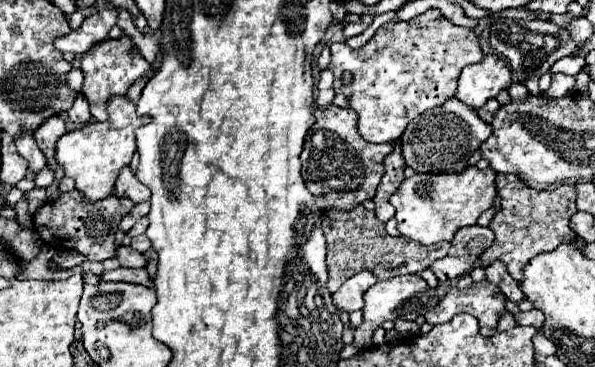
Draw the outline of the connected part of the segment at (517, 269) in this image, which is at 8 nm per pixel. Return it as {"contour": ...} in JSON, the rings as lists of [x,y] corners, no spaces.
{"contour":[[[498,174],[496,186],[502,208],[488,224],[496,234],[496,242],[480,256],[480,266],[484,268],[494,260],[500,260],[506,264],[510,276],[522,282],[524,266],[530,258],[546,250],[554,250],[560,242],[572,242],[576,236],[568,226],[572,214],[576,212],[576,188],[560,186],[556,190],[534,190],[514,174]]]}

